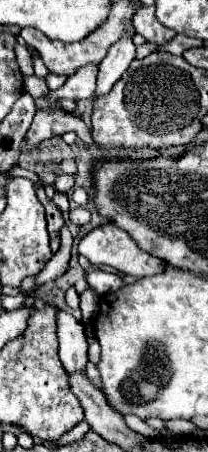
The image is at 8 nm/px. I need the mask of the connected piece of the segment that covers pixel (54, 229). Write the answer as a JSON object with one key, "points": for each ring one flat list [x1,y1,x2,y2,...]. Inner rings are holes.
{"points":[[39,188,36,190,37,197,39,201,45,206,45,212,47,212,47,230,49,230,49,236,51,236,51,252,55,254,61,246,61,228,65,224,63,220,63,212,49,200,44,188]]}

